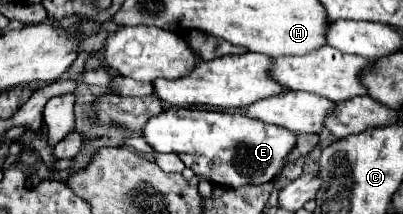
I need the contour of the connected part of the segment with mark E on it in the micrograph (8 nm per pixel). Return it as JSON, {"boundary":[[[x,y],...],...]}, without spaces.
{"boundary":[[[170,108],[148,120],[144,138],[156,152],[190,154],[190,168],[194,174],[208,176],[224,188],[276,180],[286,166],[286,156],[296,146],[296,132],[250,118],[240,110],[208,112]]]}

